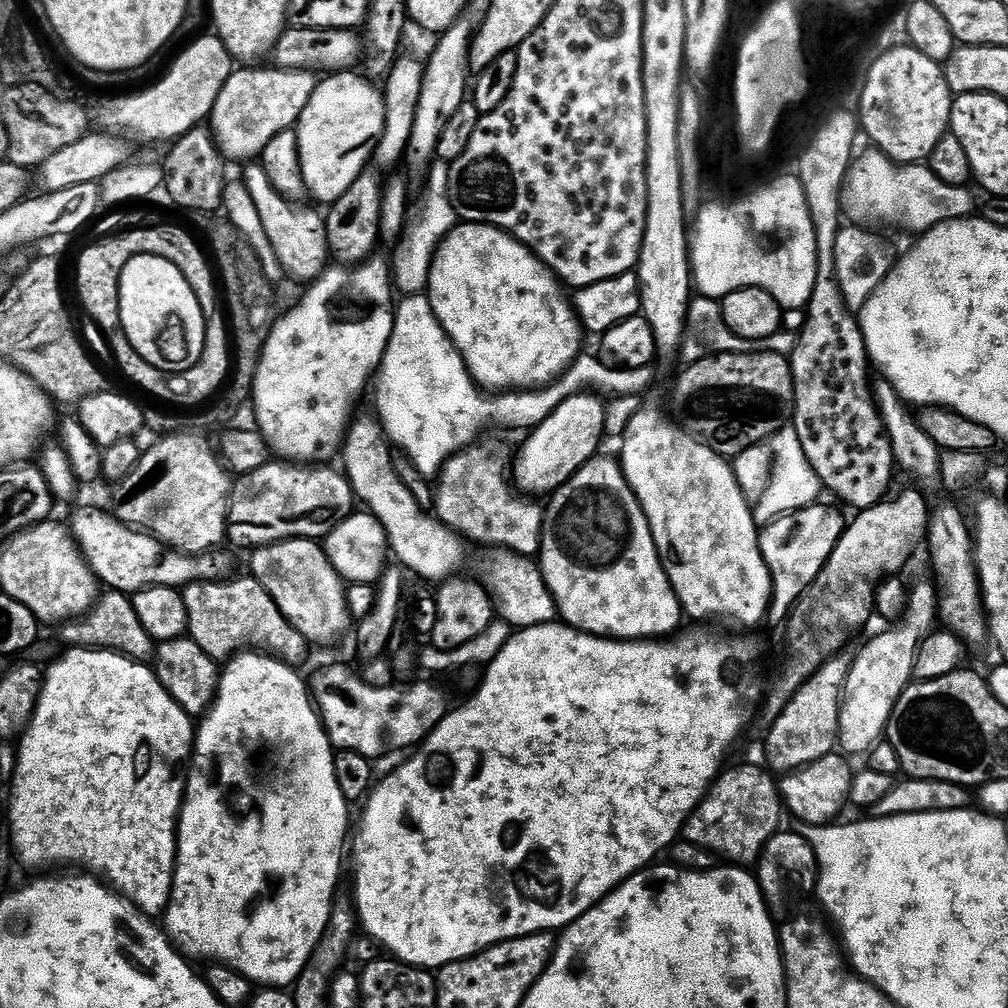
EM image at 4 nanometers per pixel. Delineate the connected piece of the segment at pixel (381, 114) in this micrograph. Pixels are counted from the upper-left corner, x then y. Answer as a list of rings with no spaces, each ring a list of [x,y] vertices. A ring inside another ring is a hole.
[[[336,70],[328,74],[333,76],[325,80],[323,77],[294,129],[298,138],[304,187],[310,196],[312,192],[313,198],[321,200],[324,206],[330,206],[342,198],[342,194],[346,194],[352,183],[366,171],[368,159],[372,160],[374,156],[373,145],[384,130],[386,110],[381,89],[357,72]]]

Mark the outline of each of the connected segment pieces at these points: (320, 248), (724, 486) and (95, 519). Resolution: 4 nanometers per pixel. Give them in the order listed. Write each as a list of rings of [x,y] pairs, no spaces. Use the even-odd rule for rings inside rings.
[[[252,162],[245,168],[248,169],[244,172],[242,183],[248,189],[250,198],[254,198],[254,206],[258,206],[258,214],[262,214],[262,224],[266,226],[266,234],[278,258],[285,264],[285,269],[300,280],[308,280],[307,282],[323,277],[324,267],[328,264],[328,256],[330,257],[325,217],[321,213],[319,216],[312,208],[303,208],[300,202],[279,192],[263,163]]]
[[[652,408],[634,413],[624,428],[624,449],[618,460],[650,522],[656,548],[664,561],[672,589],[680,600],[683,615],[693,616],[696,620],[721,616],[744,628],[763,625],[772,602],[772,579],[760,553],[760,533],[752,516],[752,506],[740,489],[733,465],[709,444],[697,440],[665,416]]]
[[[80,508],[72,516],[70,531],[75,536],[85,560],[92,568],[92,573],[96,575],[97,581],[101,585],[108,584],[104,586],[113,592],[135,594],[154,585],[184,588],[197,579],[194,572],[193,560],[195,559],[191,555],[168,549],[151,533],[145,533],[122,523],[121,520],[116,519],[111,511],[103,512],[100,508]]]

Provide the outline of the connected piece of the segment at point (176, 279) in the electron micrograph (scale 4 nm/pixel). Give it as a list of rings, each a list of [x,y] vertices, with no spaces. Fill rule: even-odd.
[[[155,254],[135,256],[130,258],[130,262],[126,262],[126,270],[122,270],[122,278],[120,279],[120,324],[124,327],[126,338],[134,346],[134,350],[138,350],[138,354],[142,358],[146,358],[146,362],[150,362],[150,366],[158,366],[164,372],[185,372],[187,368],[194,367],[202,354],[204,343],[206,342],[206,334],[208,333],[204,307],[201,306],[195,290],[190,286],[190,282],[186,282],[184,271],[176,265],[175,260],[168,260],[165,256]]]

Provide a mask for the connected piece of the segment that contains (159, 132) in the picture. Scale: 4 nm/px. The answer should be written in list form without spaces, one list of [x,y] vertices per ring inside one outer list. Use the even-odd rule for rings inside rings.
[[[209,34],[201,40],[196,40],[176,61],[172,69],[157,82],[153,88],[140,92],[137,96],[124,96],[128,94],[116,94],[113,100],[108,100],[100,108],[99,126],[105,133],[116,138],[129,136],[132,140],[168,140],[175,142],[185,136],[191,128],[203,125],[212,115],[212,107],[226,82],[234,71],[234,58],[229,54],[227,46],[220,41],[219,36]]]

